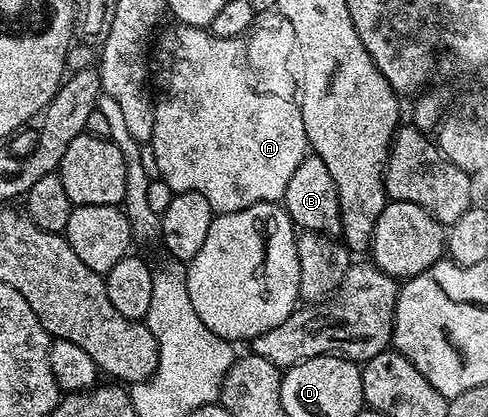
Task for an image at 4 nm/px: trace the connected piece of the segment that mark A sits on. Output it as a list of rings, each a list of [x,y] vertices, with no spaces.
[[[175,25],[172,31],[165,31],[162,32],[162,35],[164,34],[163,40],[161,40],[161,35],[157,43],[157,55],[159,51],[160,63],[159,71],[163,74],[163,96],[160,99],[158,96],[154,100],[155,120],[153,121],[153,137],[149,144],[149,155],[151,159],[152,157],[155,158],[155,167],[159,170],[160,177],[167,182],[169,192],[196,191],[201,193],[209,201],[213,211],[221,215],[240,211],[249,205],[274,203],[282,200],[285,193],[285,185],[289,185],[289,177],[293,177],[293,172],[297,170],[297,165],[301,165],[301,161],[309,153],[305,121],[298,102],[292,101],[290,103],[289,100],[282,99],[279,95],[262,95],[251,84],[251,79],[247,76],[249,68],[245,57],[245,43],[242,38],[222,39],[202,27],[185,27],[182,25]]]

